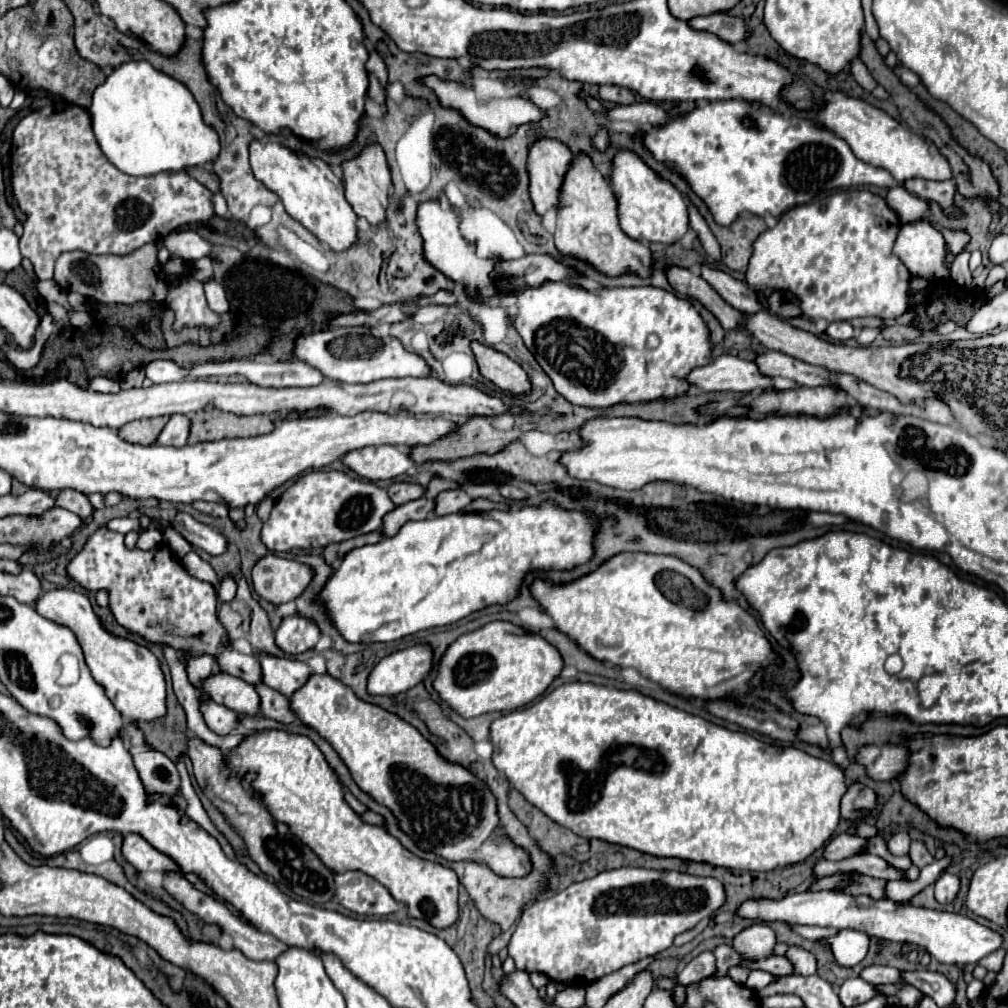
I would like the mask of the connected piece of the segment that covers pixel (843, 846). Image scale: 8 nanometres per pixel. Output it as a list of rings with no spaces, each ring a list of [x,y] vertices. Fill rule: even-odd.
[[[836,835],[830,839],[830,843],[826,845],[824,849],[824,859],[830,859],[830,861],[842,861],[842,859],[848,859],[852,855],[858,855],[862,853],[862,849],[866,847],[868,839],[864,837],[858,837],[858,835]]]

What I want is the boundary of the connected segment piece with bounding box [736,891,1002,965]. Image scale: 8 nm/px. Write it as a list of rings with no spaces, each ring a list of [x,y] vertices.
[[[806,891],[786,895],[782,899],[746,899],[738,911],[742,919],[756,921],[782,921],[790,925],[816,925],[834,929],[852,929],[866,933],[868,937],[892,941],[892,943],[914,943],[924,949],[940,963],[976,963],[992,951],[1000,949],[1002,937],[988,927],[976,923],[958,913],[934,911],[926,907],[916,907],[912,903],[898,903],[892,899],[870,899],[868,895],[846,895],[840,891]]]

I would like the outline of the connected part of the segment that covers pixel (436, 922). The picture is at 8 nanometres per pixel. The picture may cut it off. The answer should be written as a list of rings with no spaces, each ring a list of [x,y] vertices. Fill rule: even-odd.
[[[260,731],[254,735],[248,735],[242,745],[238,745],[226,761],[232,765],[232,769],[242,777],[246,771],[256,771],[258,779],[254,781],[254,787],[262,791],[262,803],[266,809],[274,815],[276,821],[290,825],[290,831],[302,839],[320,859],[322,863],[332,871],[362,871],[364,875],[370,875],[372,879],[378,879],[398,903],[402,903],[408,909],[408,917],[424,919],[434,929],[448,929],[458,921],[458,877],[452,869],[442,867],[432,861],[422,861],[410,851],[406,851],[392,835],[388,835],[378,825],[364,823],[344,801],[342,785],[338,783],[338,777],[328,767],[324,755],[320,749],[304,735],[290,735],[286,731]]]

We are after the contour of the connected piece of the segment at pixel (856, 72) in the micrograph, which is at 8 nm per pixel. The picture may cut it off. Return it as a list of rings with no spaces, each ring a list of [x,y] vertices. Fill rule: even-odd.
[[[854,59],[852,61],[852,77],[856,79],[858,85],[862,85],[866,91],[874,91],[876,89],[876,79],[870,75],[868,67],[860,61],[860,59]]]

